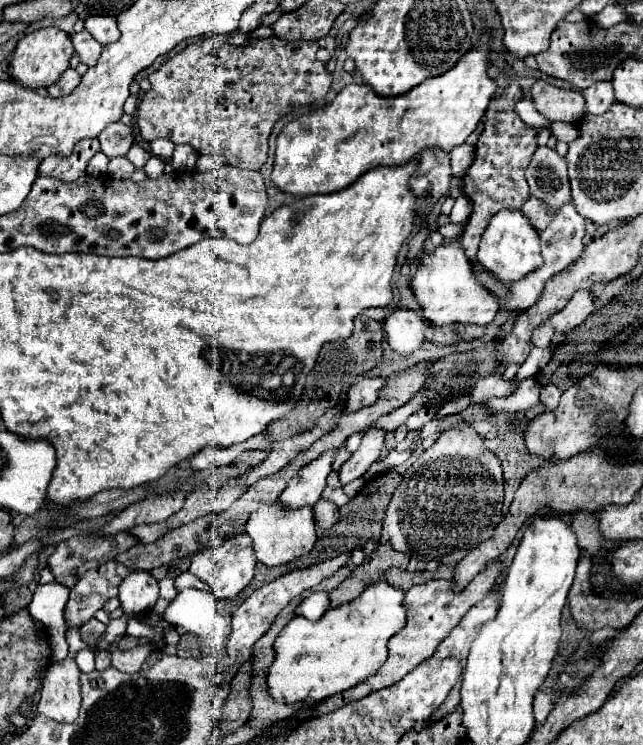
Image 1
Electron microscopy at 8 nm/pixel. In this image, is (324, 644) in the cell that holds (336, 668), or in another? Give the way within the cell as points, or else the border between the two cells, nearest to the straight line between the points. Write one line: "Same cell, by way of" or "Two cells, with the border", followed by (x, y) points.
Same cell, by way of (327, 656)

